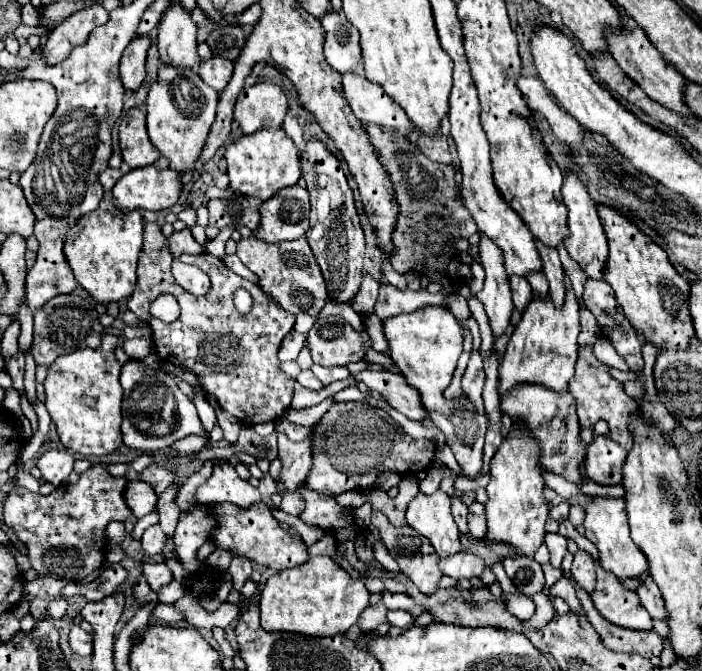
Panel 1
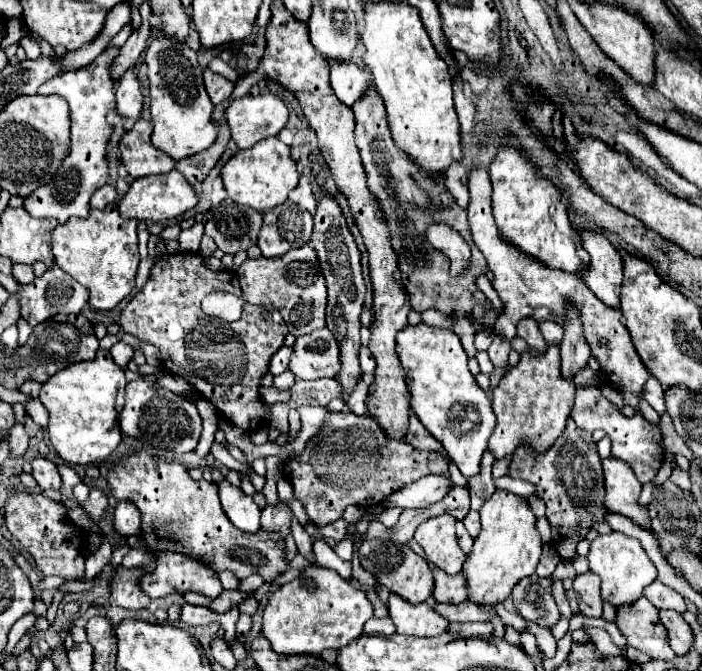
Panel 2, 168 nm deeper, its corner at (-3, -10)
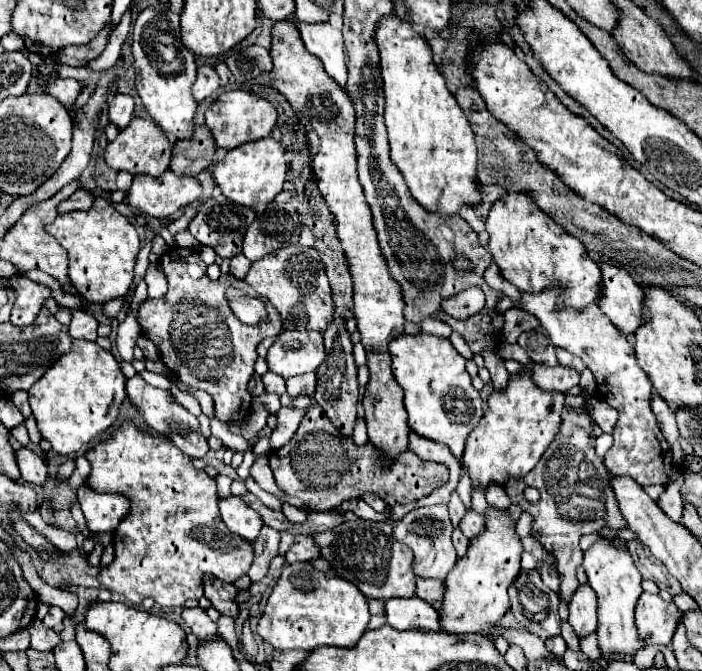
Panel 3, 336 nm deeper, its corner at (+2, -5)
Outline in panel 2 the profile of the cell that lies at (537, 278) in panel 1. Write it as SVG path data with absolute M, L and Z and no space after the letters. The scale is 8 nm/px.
M541 321L539 329L541 329L541 333L543 333L543 337L545 337L547 343L557 343L557 341L563 339L563 327L559 323L555 325L551 321Z

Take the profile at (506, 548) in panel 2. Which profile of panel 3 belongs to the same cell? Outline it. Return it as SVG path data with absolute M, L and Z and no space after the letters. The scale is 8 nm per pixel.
M496 508L486 512L486 532L470 540L466 556L458 558L454 570L446 578L446 592L440 610L440 626L448 634L482 634L488 636L494 626L506 614L508 586L520 572L520 554L522 544L514 534L514 520Z

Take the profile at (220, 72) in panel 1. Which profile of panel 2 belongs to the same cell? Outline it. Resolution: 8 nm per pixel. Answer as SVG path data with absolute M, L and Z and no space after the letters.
M205 69L205 73L203 73L203 81L205 81L205 89L215 105L225 101L233 93L233 83L229 79L223 79L217 73L211 73L209 69Z

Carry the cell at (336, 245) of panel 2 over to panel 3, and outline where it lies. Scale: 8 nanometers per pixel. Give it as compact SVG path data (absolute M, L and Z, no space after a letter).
M330 324L324 332L324 346L326 346L326 360L316 370L316 392L314 400L322 406L330 422L340 430L342 436L350 438L352 430L356 426L356 404L358 404L358 382L356 382L356 364L352 358L352 342L350 334L344 326L336 328L336 324Z

